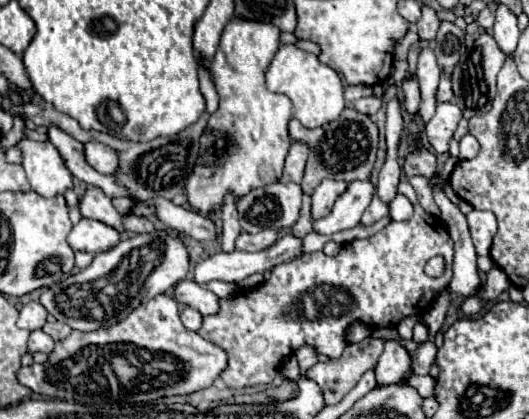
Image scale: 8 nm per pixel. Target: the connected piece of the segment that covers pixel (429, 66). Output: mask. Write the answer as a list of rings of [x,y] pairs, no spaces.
[[[429,46],[421,48],[419,62],[417,62],[417,80],[421,86],[421,106],[419,106],[419,116],[423,122],[429,122],[431,116],[435,114],[435,88],[439,84],[439,66],[435,62],[435,54]]]

